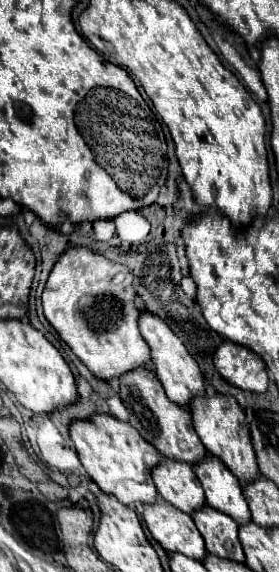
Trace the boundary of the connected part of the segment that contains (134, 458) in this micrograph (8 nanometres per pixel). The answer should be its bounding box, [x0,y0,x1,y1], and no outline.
[68,413,158,507]

